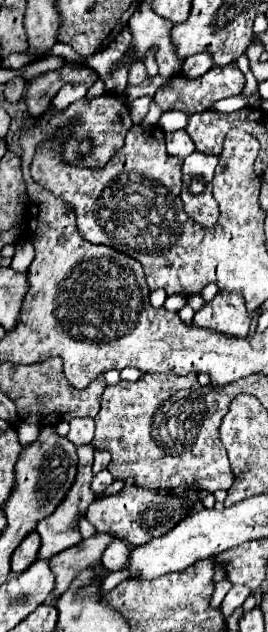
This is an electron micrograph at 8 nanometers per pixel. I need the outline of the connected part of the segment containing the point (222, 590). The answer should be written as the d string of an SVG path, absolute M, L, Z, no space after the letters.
M229 580L215 584L215 592L213 592L213 598L211 598L211 608L219 608L221 600L223 600L223 598L225 598L225 594L231 590L231 586L233 586L233 584L231 584Z

